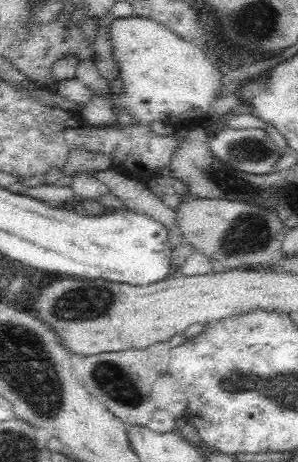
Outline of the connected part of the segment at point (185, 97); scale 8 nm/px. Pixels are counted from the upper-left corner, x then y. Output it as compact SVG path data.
M132 16L114 19L109 28L114 60L118 63L119 79L123 81L123 87L118 94L110 88L106 95L93 92L92 99L79 111L84 121L94 126L114 125L118 123L119 114L124 112L132 116L138 124L163 130L188 119L198 118L203 123L203 119L210 113L210 107L214 107L214 103L222 97L220 94L223 80L222 73L210 63L206 52L198 49L194 43L184 40L166 25L148 18Z

